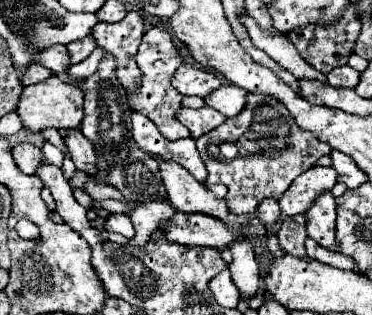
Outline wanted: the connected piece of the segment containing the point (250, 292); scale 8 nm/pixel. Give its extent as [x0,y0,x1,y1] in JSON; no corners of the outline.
[229,239,261,299]

